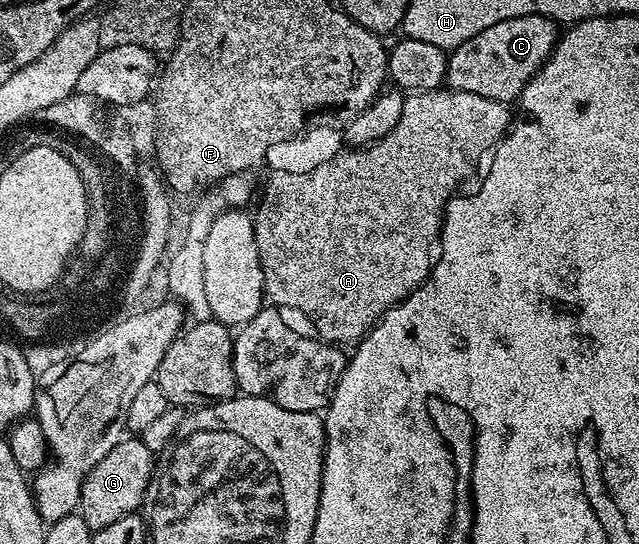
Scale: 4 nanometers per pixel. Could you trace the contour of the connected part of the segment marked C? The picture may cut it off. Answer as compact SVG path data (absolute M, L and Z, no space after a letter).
M522 16L497 22L497 26L489 26L489 30L481 30L481 34L469 38L469 42L450 49L446 87L453 92L481 94L481 98L493 98L510 105L518 101L527 83L551 57L560 35L560 25L547 16Z

